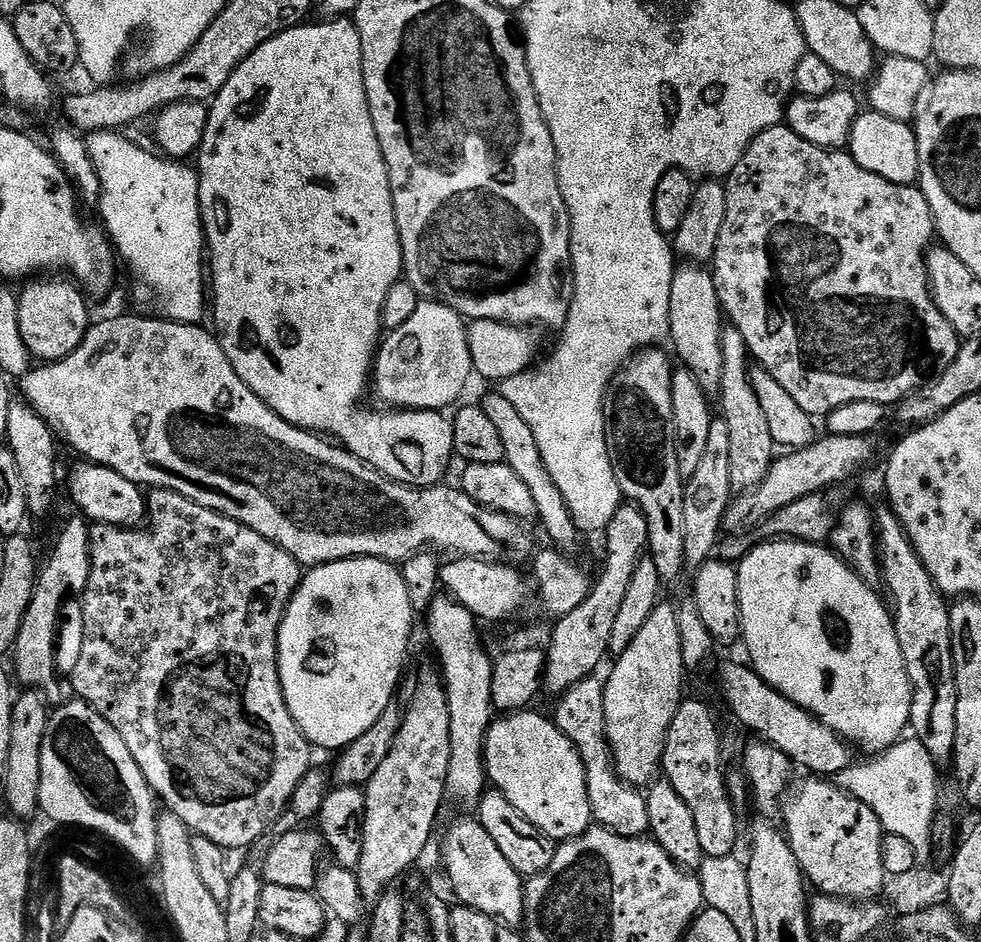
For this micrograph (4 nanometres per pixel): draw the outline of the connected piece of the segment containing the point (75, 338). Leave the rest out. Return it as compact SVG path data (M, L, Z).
M36 278L25 283L21 288L24 289L19 289L18 292L18 330L22 332L22 342L26 344L26 350L32 355L33 361L51 362L74 354L82 338L86 338L90 327L87 304L89 301L85 293L68 278Z

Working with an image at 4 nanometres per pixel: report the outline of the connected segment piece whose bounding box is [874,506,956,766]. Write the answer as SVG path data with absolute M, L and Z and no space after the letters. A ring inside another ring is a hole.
M877 507L874 512L876 551L880 557L882 584L888 587L887 599L896 622L898 646L902 650L908 680L912 683L912 705L908 719L910 732L915 740L926 746L937 766L951 765L956 733L956 687L948 613L950 604L930 578L926 566L922 566L902 522L893 514L891 507L883 507Z

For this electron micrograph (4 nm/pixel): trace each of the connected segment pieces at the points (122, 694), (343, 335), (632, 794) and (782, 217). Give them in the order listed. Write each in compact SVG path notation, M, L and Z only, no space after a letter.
M154 488L147 493L146 525L147 524L148 528L140 526L135 528L119 528L113 524L91 525L88 533L90 576L86 582L86 590L82 593L84 613L80 616L81 622L84 623L84 633L80 636L80 653L77 654L76 665L72 668L72 688L76 691L75 695L79 697L79 699L83 700L85 704L89 704L98 714L102 714L102 718L106 718L106 722L110 722L110 726L114 726L114 730L118 730L118 734L122 734L122 742L126 742L126 750L130 750L130 754L134 754L134 762L138 762L138 766L142 770L146 782L152 787L153 793L159 797L162 804L162 799L164 799L163 807L167 809L167 811L178 814L178 818L182 818L184 825L195 833L195 835L204 836L210 842L217 844L219 848L225 850L244 848L244 850L248 850L261 839L260 835L262 835L267 828L271 829L276 821L280 819L281 814L284 813L284 809L288 807L288 800L294 794L298 782L302 782L302 778L314 764L314 760L312 760L312 752L314 753L313 745L309 744L308 739L302 734L298 722L294 722L294 718L290 714L290 710L284 701L282 686L280 685L280 663L276 660L276 647L278 646L280 623L284 617L284 611L288 609L288 603L292 601L292 595L294 595L297 588L300 587L302 565L290 554L286 554L286 550L282 550L274 542L262 538L262 534L258 534L254 530L242 526L238 521L226 518L222 514L218 514L206 506L198 506L198 502L190 502L190 498L186 498L182 494L178 494L169 488Z
M328 18L323 21L325 24L312 24L313 22L305 22L295 28L286 28L274 38L270 38L262 46L258 46L258 50L254 50L254 54L250 54L250 58L246 58L236 69L234 74L226 82L226 86L222 86L222 90L216 95L216 99L211 101L208 109L208 121L206 122L206 130L204 137L200 143L200 151L198 153L198 175L200 178L200 220L204 224L204 238L206 241L206 256L210 261L210 320L216 323L214 327L214 335L219 340L222 350L226 354L226 358L230 362L230 366L234 366L234 370L238 374L238 378L242 378L242 382L246 386L250 386L250 390L254 390L254 394L258 394L258 398L262 398L262 402L266 402L266 406L270 406L270 410L274 410L286 422L290 422L296 428L304 428L308 432L323 434L325 437L331 438L333 441L339 442L343 447L347 448L353 456L363 460L376 471L387 476L389 480L396 481L397 484L407 484L410 488L430 488L441 483L440 480L444 476L444 471L448 468L448 463L454 460L454 430L449 417L440 410L429 410L426 408L413 408L411 410L380 410L384 412L371 412L368 408L359 408L356 403L364 396L364 388L369 387L370 373L374 363L374 357L378 351L378 345L382 340L382 329L380 327L380 311L382 310L382 302L386 300L386 294L390 294L390 286L394 286L394 282L401 279L404 270L404 259L402 258L402 244L400 235L398 234L398 226L394 218L394 202L392 201L392 187L390 186L390 178L388 177L388 167L384 161L382 154L382 146L378 142L378 134L374 130L374 118L370 118L370 106L366 98L366 90L364 89L364 71L362 70L362 40L358 34L355 23L348 18Z
M596 678L578 682L572 689L555 701L556 716L554 723L566 738L578 750L582 758L582 766L586 772L586 795L590 798L592 819L599 827L608 828L614 834L622 834L626 838L649 835L650 813L647 812L647 795L634 784L628 784L616 772L611 748L608 745L603 710L604 685Z
M784 122L754 138L723 185L726 190L726 218L722 221L722 234L718 234L718 246L710 261L720 307L723 315L732 319L729 320L731 327L737 328L742 334L751 359L766 369L774 382L778 382L778 386L782 386L782 390L786 390L786 394L790 394L790 398L794 398L794 402L798 402L798 406L802 406L809 416L827 417L828 413L838 410L838 406L846 406L850 402L878 402L885 406L896 406L904 397L946 374L946 366L958 358L962 338L932 301L926 257L938 233L930 202L926 202L919 187L886 182L886 178L878 178L878 174L862 170L862 166L858 166L847 151L814 146L814 142L798 138L798 134L794 134L794 130L790 130Z

